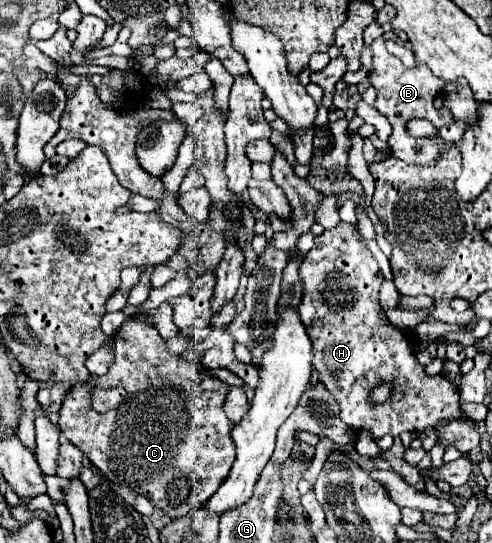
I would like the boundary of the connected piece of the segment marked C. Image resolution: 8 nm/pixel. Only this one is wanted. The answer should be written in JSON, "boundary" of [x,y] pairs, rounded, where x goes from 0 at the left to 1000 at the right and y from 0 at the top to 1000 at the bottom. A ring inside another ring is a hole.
{"boundary":[[[260,584],[232,613],[224,639],[232,665],[224,669],[220,687],[187,691],[183,702],[159,705],[138,720],[122,753],[118,786],[126,801],[211,871],[215,882],[260,893],[268,904],[309,919],[309,926],[337,948],[362,956],[374,945],[411,934],[451,893],[455,878],[463,878],[463,864],[472,864],[472,853],[480,849],[480,820],[467,801],[476,783],[455,764],[463,709],[421,689],[413,698],[386,698],[386,669],[350,654],[317,602],[289,584]],[[228,713],[248,713],[256,720],[252,742],[215,761],[191,757],[183,720]]]}

